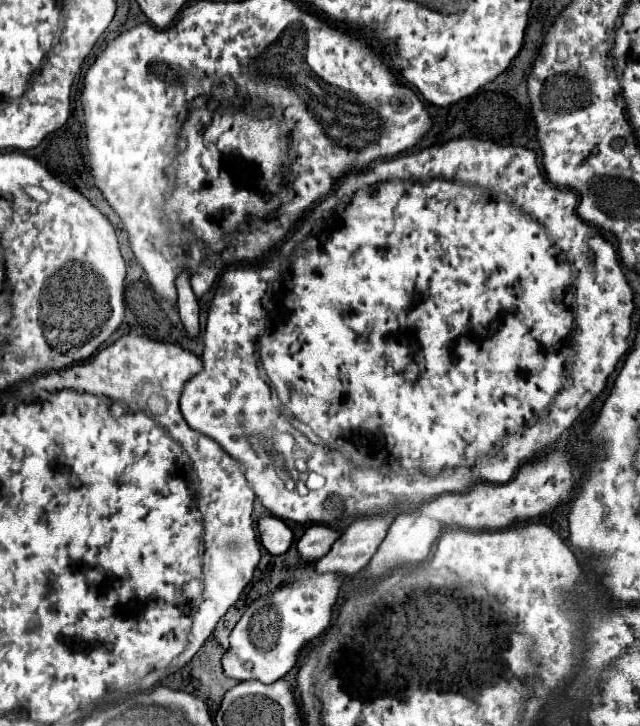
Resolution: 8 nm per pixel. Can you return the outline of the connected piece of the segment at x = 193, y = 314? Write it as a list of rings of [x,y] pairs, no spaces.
[[[182,270],[180,276],[176,278],[176,288],[178,288],[178,312],[182,318],[182,324],[188,330],[188,336],[194,338],[198,334],[198,298],[192,292],[190,286],[190,272]]]

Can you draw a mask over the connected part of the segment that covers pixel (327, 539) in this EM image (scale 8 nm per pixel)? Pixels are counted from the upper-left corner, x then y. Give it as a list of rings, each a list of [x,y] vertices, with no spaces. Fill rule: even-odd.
[[[310,526],[304,536],[298,540],[298,556],[304,564],[316,562],[320,556],[328,552],[328,548],[334,544],[334,540],[340,536],[340,532],[326,528],[326,526]]]

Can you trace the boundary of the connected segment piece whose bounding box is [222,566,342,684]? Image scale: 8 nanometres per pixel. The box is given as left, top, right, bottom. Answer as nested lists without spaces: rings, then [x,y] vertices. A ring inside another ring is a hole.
[[[306,566],[294,572],[292,584],[252,602],[230,634],[230,648],[222,656],[224,674],[240,682],[260,680],[264,684],[272,684],[288,674],[296,664],[300,648],[326,630],[340,584],[340,574],[318,574],[312,566]]]

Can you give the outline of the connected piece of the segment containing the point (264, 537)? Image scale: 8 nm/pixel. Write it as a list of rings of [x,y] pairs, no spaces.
[[[274,516],[260,518],[258,532],[260,532],[262,546],[274,556],[284,554],[292,544],[292,530],[280,518],[274,518]]]

